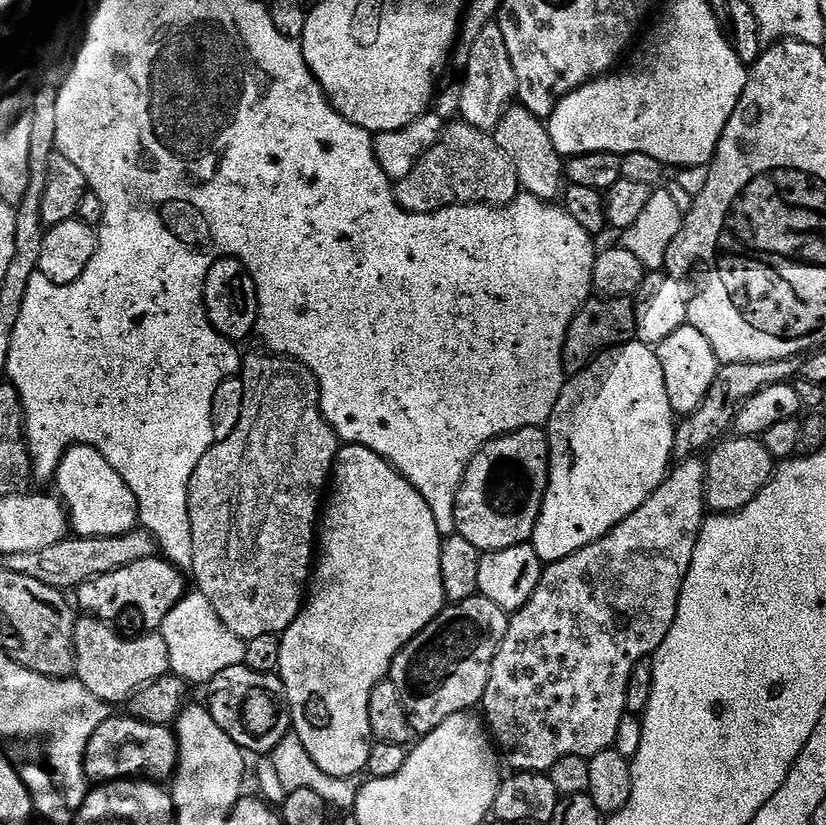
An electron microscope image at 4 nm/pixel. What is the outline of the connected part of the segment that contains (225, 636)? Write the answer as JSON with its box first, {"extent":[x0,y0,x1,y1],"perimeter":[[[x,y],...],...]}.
{"extent":[158,590,245,686],"perimeter":[[[199,590],[189,591],[166,614],[164,624],[158,630],[166,642],[166,650],[170,654],[171,675],[180,676],[189,685],[206,686],[222,670],[230,670],[230,666],[238,666],[244,662],[245,641],[238,639],[218,618],[214,606]]]}

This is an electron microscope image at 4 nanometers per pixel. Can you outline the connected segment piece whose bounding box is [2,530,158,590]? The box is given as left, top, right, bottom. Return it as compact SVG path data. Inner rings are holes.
M133 530L124 536L110 538L90 538L72 534L62 542L54 542L54 546L46 546L46 550L5 556L2 564L14 574L26 574L26 578L46 582L46 586L51 588L75 590L87 580L93 580L102 574L114 574L114 570L122 570L122 566L142 562L142 558L150 558L157 555L157 552L156 541L143 530Z

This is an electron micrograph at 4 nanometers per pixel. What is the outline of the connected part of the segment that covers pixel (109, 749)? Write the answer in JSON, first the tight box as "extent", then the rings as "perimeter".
{"extent":[84,714,180,786],"perimeter":[[[112,714],[84,744],[84,772],[96,786],[133,778],[168,782],[175,777],[179,761],[180,747],[171,727],[147,724],[127,714]]]}

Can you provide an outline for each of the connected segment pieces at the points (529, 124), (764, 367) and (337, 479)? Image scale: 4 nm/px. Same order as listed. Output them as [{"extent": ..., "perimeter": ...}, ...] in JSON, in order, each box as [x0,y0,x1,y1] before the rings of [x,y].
[{"extent":[494,106,565,202],"perimeter":[[[510,106],[502,114],[498,126],[494,129],[494,135],[506,158],[510,158],[518,174],[520,187],[527,195],[545,202],[555,201],[561,195],[562,185],[565,183],[565,161],[558,154],[545,121],[530,114],[530,110]]]},{"extent":[673,357,804,462],"perimeter":[[[792,357],[782,359],[776,363],[730,363],[721,365],[715,376],[714,385],[703,399],[702,406],[688,417],[685,417],[676,428],[673,459],[683,462],[693,459],[696,455],[703,453],[706,449],[713,447],[722,440],[733,427],[735,418],[741,405],[753,397],[758,390],[768,386],[789,383],[793,381],[804,369],[803,357]]]},{"extent":[278,444,446,778],"perimeter":[[[344,444],[341,447],[336,456],[336,465],[332,468],[330,495],[323,505],[322,519],[318,524],[318,555],[314,560],[314,571],[306,593],[307,600],[301,612],[296,615],[296,621],[280,636],[282,658],[278,669],[280,680],[284,683],[284,692],[288,695],[288,708],[292,711],[292,732],[301,740],[307,753],[318,764],[318,769],[324,770],[334,778],[360,776],[367,769],[374,740],[370,730],[370,694],[374,694],[374,686],[381,684],[391,673],[396,655],[446,607],[442,590],[441,543],[438,522],[434,522],[434,514],[430,514],[430,506],[426,506],[422,494],[418,494],[418,490],[410,486],[408,479],[393,464],[386,462],[386,458],[374,454],[374,450],[366,446]]]}]

